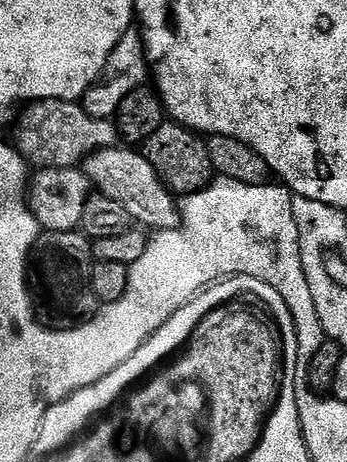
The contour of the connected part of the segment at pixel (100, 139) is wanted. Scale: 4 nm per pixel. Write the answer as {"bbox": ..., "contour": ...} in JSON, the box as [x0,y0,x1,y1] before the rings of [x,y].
{"bbox":[20,100,115,168],"contour":[[[38,100],[27,110],[30,111],[22,122],[20,146],[31,163],[43,162],[47,168],[74,168],[85,163],[95,151],[103,150],[115,141],[115,123],[109,117],[97,118],[90,115],[77,101]]]}

